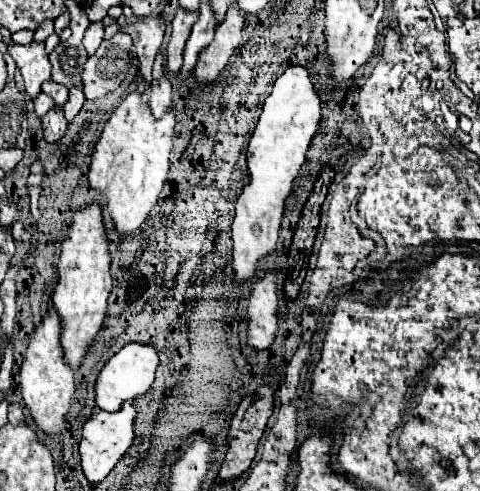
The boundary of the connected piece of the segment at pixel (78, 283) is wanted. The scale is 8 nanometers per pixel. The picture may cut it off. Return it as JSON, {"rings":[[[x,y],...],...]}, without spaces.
{"rings":[[[97,204],[87,206],[81,212],[75,212],[73,222],[69,226],[69,234],[61,246],[61,260],[59,260],[59,282],[53,292],[53,306],[61,318],[61,346],[63,346],[63,360],[71,366],[71,370],[79,370],[81,360],[87,354],[93,338],[103,326],[107,298],[113,288],[111,274],[109,274],[109,248],[107,236],[103,230],[103,216]]]}

